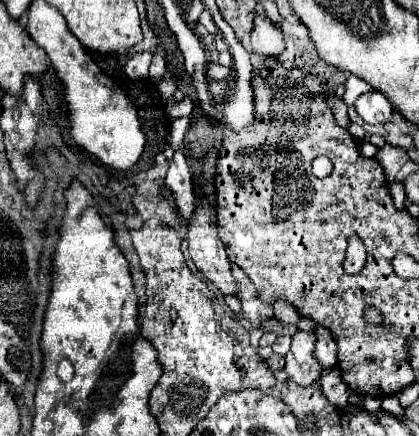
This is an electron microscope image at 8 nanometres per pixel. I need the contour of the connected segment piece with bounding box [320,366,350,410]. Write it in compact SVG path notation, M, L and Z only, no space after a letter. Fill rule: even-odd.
M338 366L330 368L330 372L328 372L326 376L320 378L320 384L322 384L322 392L324 392L324 396L326 396L338 410L340 410L342 406L348 404L350 390L348 390L348 386L342 382Z

